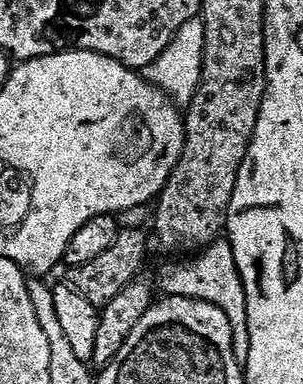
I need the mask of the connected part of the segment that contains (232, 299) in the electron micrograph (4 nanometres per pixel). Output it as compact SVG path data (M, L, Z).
M218 239L196 254L190 265L177 265L161 273L161 289L165 297L186 297L214 305L227 315L233 328L233 350L238 361L245 362L249 354L249 328L247 327L247 295L239 267L235 263L235 251L227 239Z

